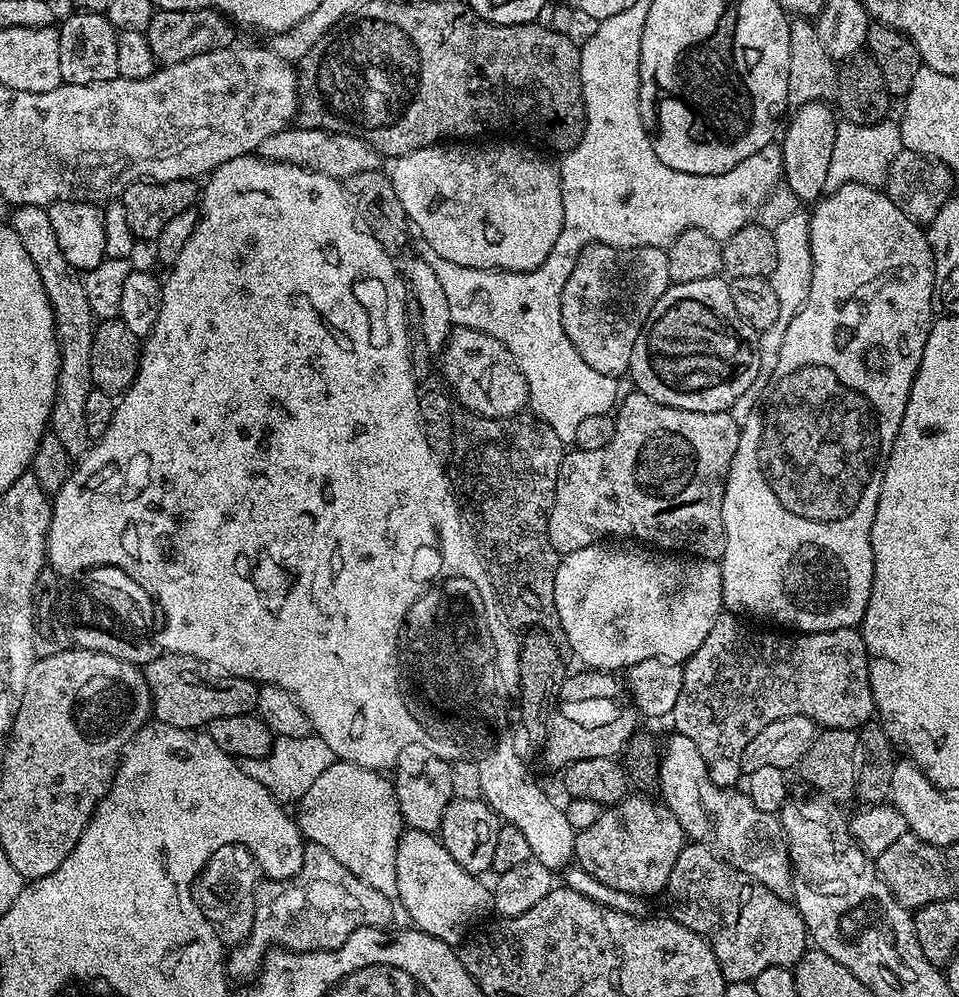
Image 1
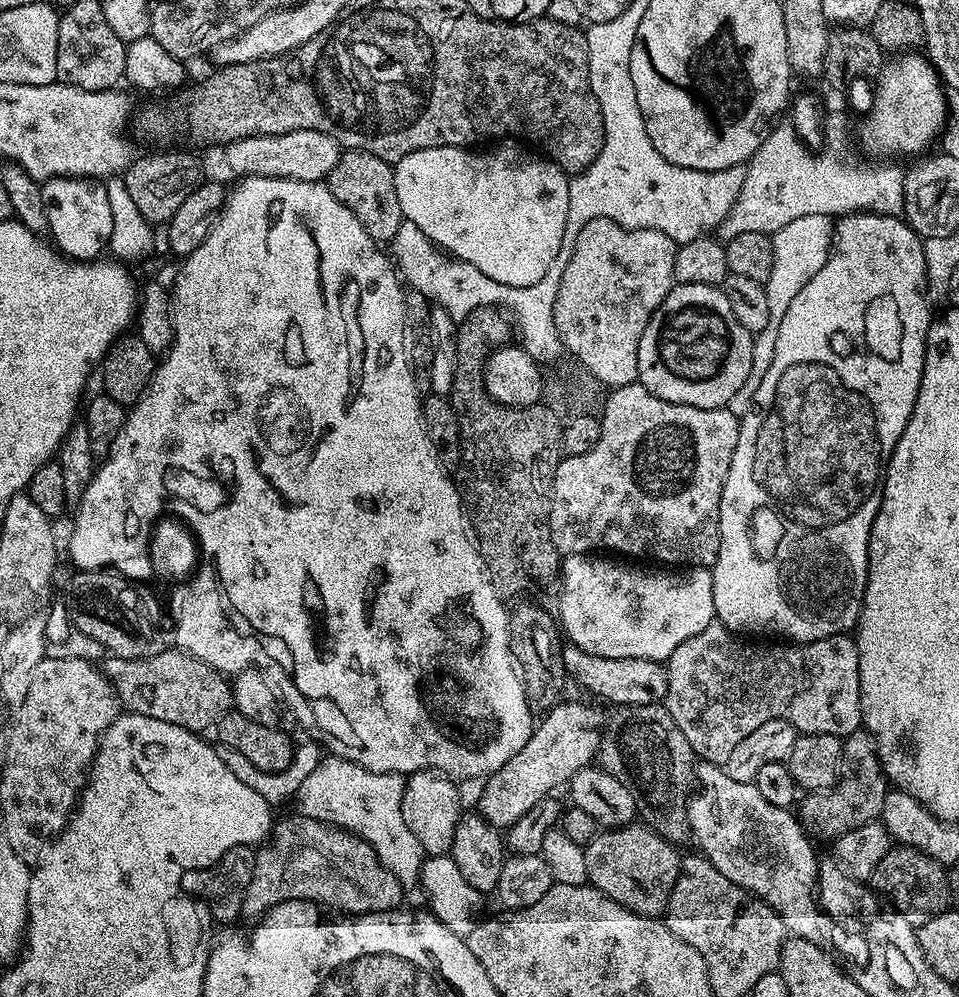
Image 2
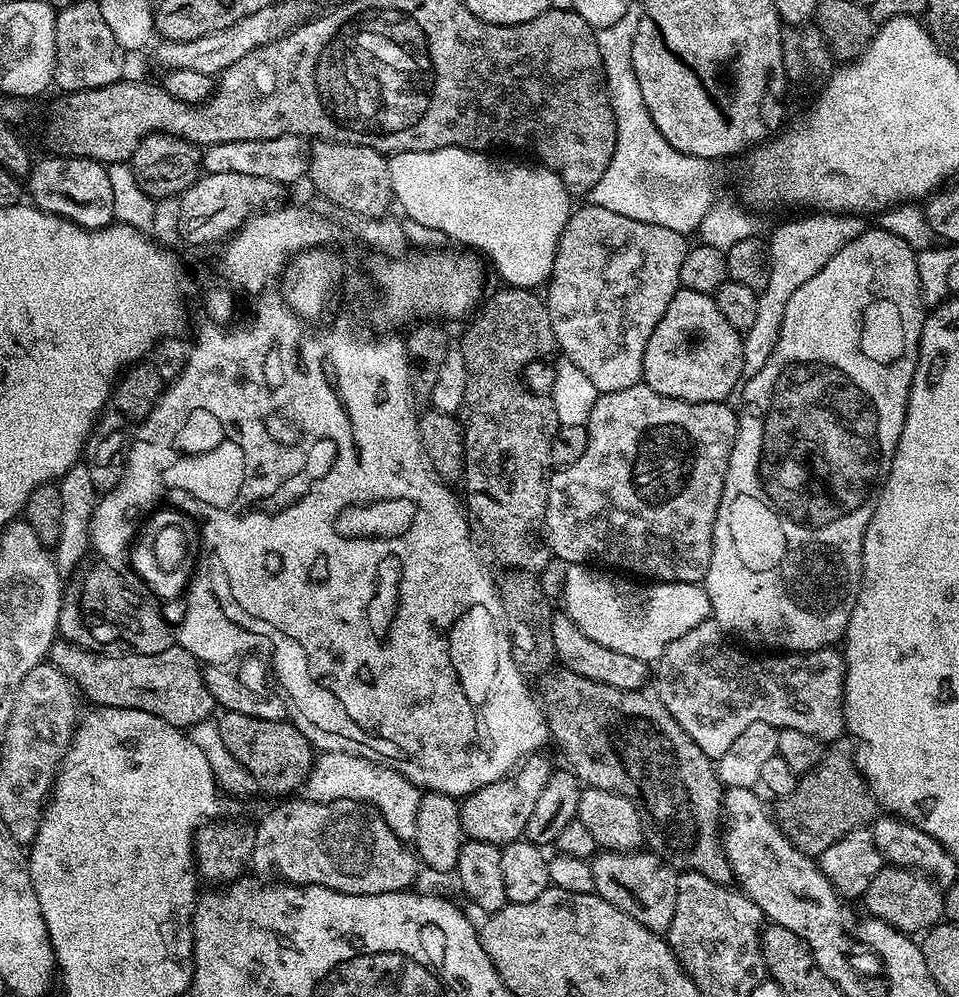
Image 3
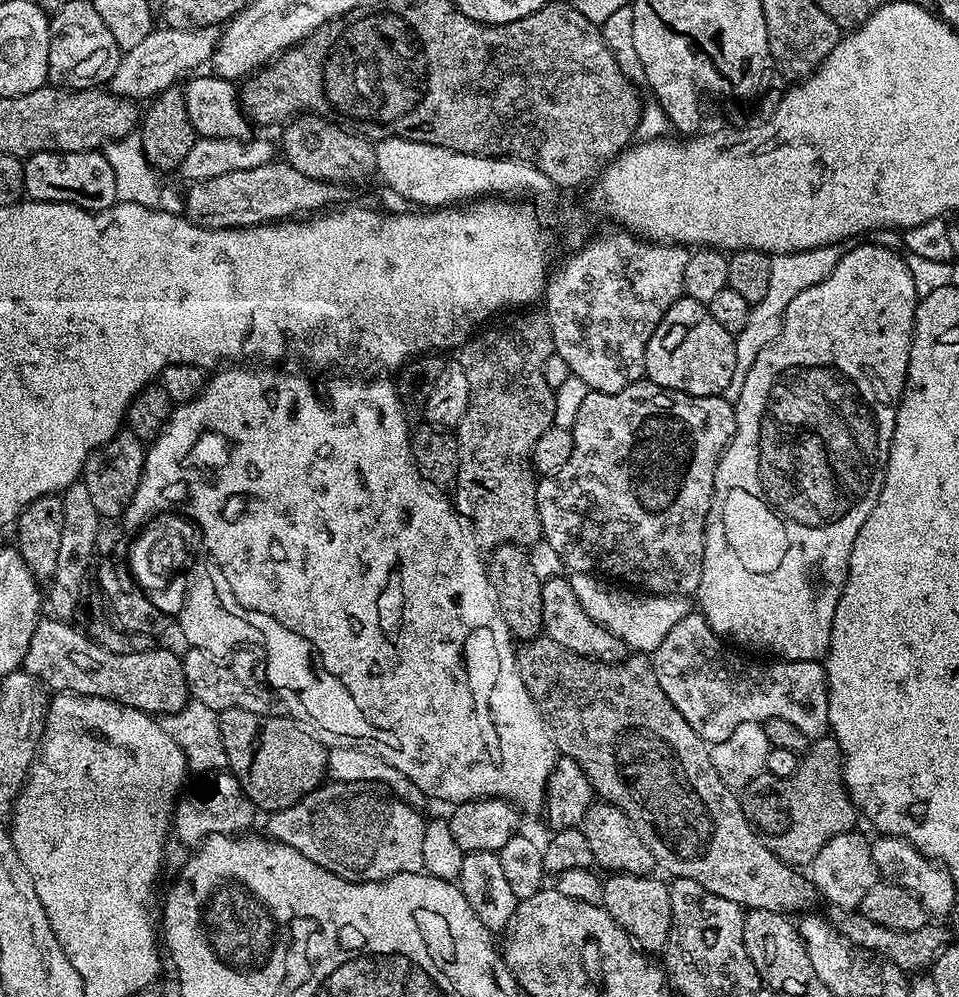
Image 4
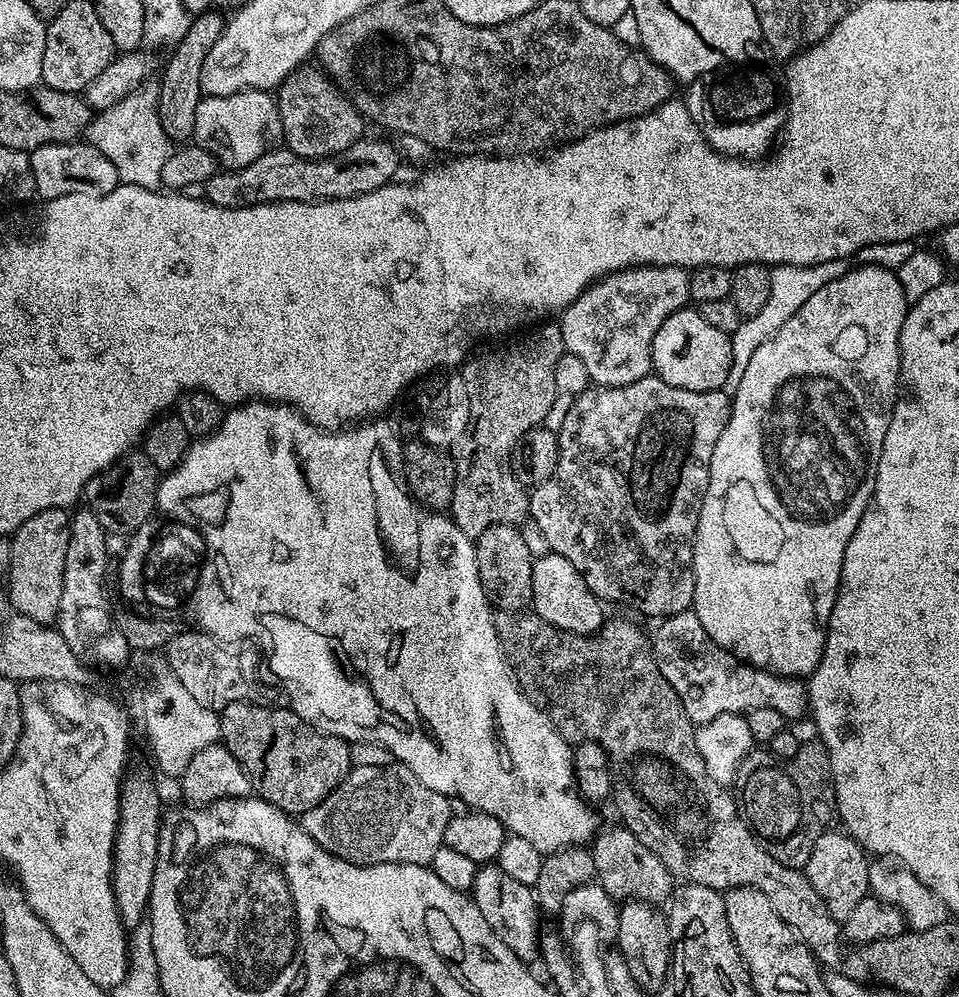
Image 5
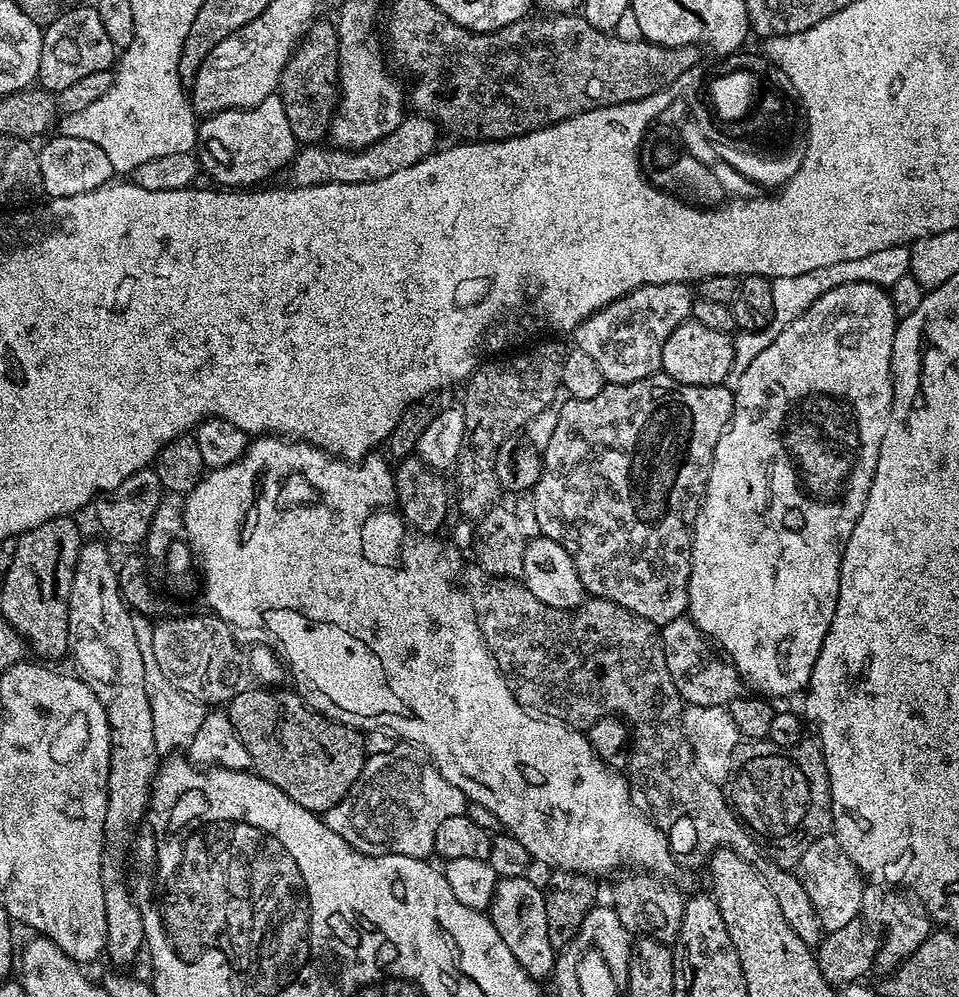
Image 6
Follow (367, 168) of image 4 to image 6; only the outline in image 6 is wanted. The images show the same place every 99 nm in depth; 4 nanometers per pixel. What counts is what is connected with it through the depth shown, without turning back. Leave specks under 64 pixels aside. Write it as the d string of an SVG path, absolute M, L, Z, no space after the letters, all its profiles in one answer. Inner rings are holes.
M328 18L317 19L309 28L280 75L280 101L290 121L290 130L294 130L294 138L304 146L321 143L329 135L332 115L340 103L340 43L335 23L324 19Z

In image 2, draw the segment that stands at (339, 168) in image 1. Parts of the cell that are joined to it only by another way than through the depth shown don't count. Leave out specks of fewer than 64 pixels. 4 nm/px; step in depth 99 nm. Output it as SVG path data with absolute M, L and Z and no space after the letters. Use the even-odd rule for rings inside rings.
M294 130L290 134L274 134L273 136L251 136L250 138L242 138L234 141L233 144L227 145L223 149L224 160L228 163L228 168L232 172L237 172L237 177L243 178L246 176L265 176L266 178L290 178L291 180L301 180L302 182L314 182L319 180L321 182L327 181L330 170L334 170L334 166L338 166L342 155L342 145L330 134L322 134L318 130Z

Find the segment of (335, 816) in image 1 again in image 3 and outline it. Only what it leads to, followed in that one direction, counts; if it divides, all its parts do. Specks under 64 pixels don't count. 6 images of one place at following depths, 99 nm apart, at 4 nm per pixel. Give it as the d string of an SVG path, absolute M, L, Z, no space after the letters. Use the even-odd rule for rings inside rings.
M320 752L313 759L310 774L302 785L302 796L306 800L324 804L336 799L350 799L371 806L384 817L388 831L402 842L412 842L416 839L416 819L421 795L421 789L393 768L349 752Z

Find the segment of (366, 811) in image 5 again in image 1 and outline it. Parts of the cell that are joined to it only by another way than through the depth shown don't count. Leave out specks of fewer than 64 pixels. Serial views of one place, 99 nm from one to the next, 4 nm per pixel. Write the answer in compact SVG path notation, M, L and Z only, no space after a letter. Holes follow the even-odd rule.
M311 842L305 843L302 866L289 882L267 878L260 881L253 887L255 905L248 942L231 949L226 958L226 971L235 981L253 979L261 971L264 957L270 949L280 947L289 952L331 952L333 948L340 948L342 942L346 942L346 938L350 938L350 934L358 929L384 928L392 920L393 901L374 890L374 886L366 886L357 876L350 874L350 870L346 870L346 866L342 866L334 854Z

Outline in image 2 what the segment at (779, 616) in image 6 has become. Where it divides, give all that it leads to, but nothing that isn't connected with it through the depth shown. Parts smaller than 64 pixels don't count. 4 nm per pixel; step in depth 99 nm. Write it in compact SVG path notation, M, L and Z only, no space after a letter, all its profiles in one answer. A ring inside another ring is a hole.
M855 212L839 217L835 224L834 243L828 253L828 261L818 274L814 274L814 278L810 278L810 282L806 282L806 286L802 286L802 290L798 290L794 302L790 302L786 314L782 314L778 342L774 342L774 362L770 362L770 370L766 378L762 378L762 386L758 386L758 394L754 394L748 413L740 417L738 446L734 446L734 458L730 458L730 470L726 474L720 499L720 549L710 569L715 619L733 634L765 632L768 638L805 644L848 634L855 629L868 581L868 543L872 523L882 502L884 474L894 446L898 438L902 438L902 430L906 430L906 422L914 410L918 386L922 382L924 351L930 327L928 300L924 297L924 292L929 291L924 240L899 215Z

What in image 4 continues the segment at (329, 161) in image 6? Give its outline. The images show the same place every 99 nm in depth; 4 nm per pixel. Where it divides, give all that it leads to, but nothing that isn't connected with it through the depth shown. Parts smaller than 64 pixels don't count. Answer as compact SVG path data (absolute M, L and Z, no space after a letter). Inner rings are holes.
M287 162L254 166L254 170L234 170L234 174L221 174L219 178L195 181L189 188L192 189L188 192L186 215L193 224L201 224L204 228L253 228L255 224L270 224L296 218L301 214L316 214L329 206L343 205L348 202L343 200L350 199L353 192L346 184L331 184L318 178L306 178L306 174L298 174L298 170L294 170Z

